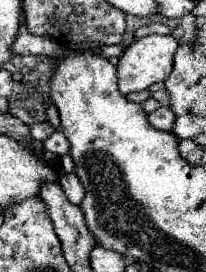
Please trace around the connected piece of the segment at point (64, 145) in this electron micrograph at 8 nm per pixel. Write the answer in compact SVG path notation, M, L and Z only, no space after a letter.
M54 131L46 141L44 141L44 149L54 153L54 155L66 155L68 149L70 149L70 143L68 139L64 137L62 131Z

